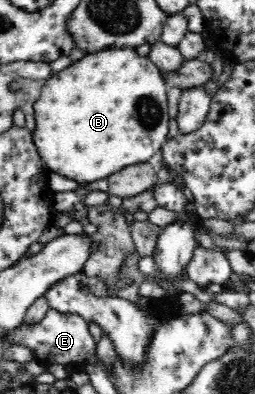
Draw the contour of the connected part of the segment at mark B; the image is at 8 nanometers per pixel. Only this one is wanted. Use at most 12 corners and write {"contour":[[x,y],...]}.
{"contour":[[134,48],[86,53],[33,104],[78,185],[154,161],[168,88]]}

